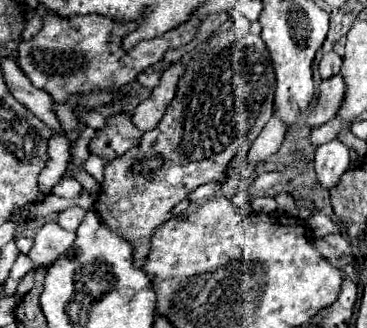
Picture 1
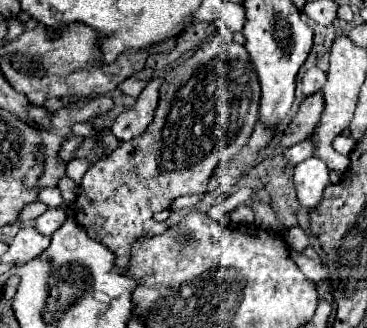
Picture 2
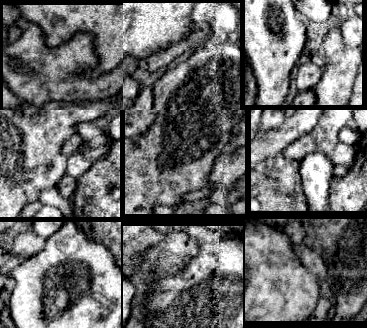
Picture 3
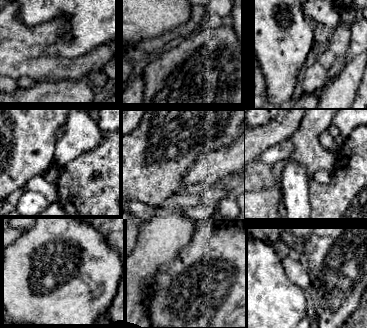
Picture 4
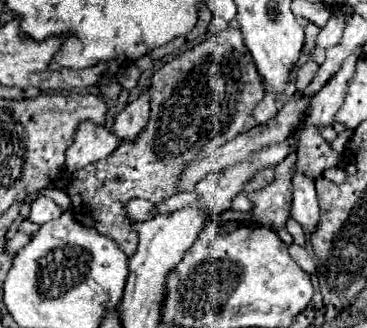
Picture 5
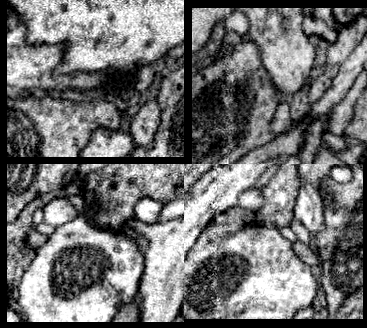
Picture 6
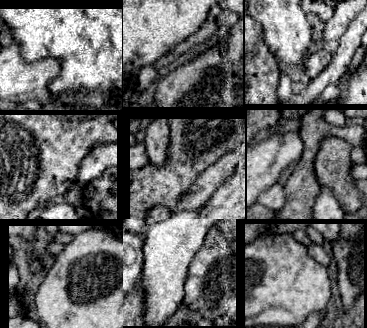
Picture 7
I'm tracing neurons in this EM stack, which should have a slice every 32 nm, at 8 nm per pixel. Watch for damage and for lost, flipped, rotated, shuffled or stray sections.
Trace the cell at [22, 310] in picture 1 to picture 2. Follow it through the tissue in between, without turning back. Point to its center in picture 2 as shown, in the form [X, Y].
[2, 316]

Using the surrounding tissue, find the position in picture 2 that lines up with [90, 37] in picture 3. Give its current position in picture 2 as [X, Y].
[87, 33]

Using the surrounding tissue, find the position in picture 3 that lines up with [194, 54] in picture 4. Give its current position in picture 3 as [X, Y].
[201, 70]

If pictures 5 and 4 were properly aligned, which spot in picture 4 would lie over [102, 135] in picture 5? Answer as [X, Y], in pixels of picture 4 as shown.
[93, 129]

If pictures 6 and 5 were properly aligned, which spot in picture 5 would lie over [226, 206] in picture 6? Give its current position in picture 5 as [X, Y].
[223, 209]

